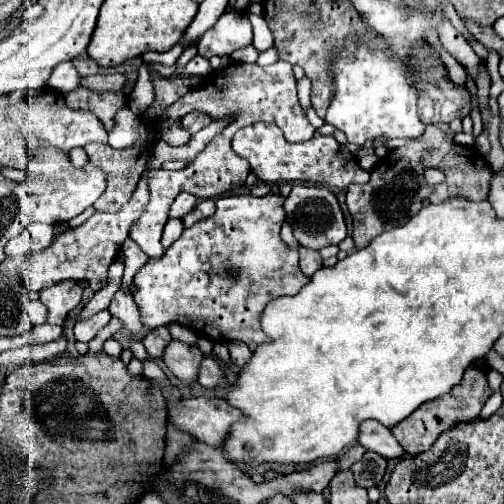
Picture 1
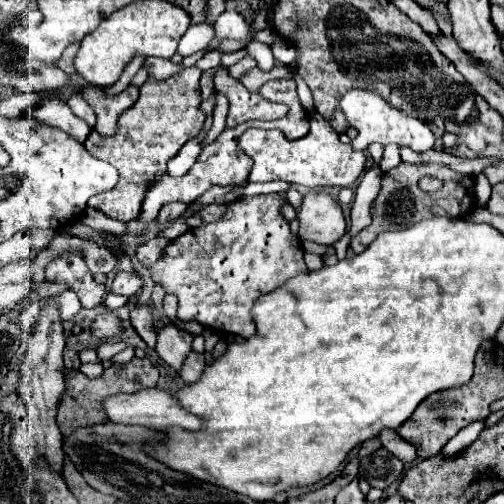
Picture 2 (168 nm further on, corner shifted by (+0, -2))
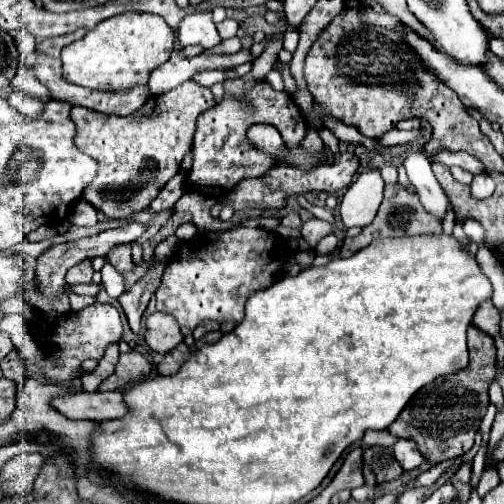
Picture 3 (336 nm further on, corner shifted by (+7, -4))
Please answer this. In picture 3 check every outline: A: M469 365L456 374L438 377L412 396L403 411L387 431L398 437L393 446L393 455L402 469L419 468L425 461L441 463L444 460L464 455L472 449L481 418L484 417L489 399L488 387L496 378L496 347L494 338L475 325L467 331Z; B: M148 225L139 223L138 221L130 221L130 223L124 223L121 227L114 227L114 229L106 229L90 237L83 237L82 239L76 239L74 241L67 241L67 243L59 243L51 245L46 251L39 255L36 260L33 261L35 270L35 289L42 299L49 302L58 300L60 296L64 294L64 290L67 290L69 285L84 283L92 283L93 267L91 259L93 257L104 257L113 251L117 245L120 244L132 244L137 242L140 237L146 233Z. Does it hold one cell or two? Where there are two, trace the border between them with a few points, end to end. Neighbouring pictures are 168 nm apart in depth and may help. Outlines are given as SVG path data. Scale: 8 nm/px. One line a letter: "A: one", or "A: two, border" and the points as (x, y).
A: two, border (399, 439), (410, 439), (425, 460)
B: two, border (90, 259), (84, 258), (65, 273), (64, 279), (67, 286)

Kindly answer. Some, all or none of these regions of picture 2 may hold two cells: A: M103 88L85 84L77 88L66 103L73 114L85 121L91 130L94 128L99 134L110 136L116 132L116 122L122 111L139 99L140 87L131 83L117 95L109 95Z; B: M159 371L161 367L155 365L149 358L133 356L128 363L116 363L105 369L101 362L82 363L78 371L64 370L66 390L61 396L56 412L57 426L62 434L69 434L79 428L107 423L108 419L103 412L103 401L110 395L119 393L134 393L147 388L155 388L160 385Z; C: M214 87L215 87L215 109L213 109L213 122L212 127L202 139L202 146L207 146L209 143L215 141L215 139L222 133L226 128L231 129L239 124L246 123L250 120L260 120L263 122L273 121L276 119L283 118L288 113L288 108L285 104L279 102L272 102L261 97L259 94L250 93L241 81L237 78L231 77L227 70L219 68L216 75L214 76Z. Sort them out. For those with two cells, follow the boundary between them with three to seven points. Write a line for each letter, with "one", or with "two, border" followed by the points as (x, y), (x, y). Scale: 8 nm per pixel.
A: two, border (75, 92), (89, 103), (90, 108), (94, 112), (94, 127)
B: two, border (104, 368), (99, 376), (92, 378), (78, 370)
C: two, border (215, 91), (219, 91), (228, 102), (228, 113), (225, 117), (226, 127)

